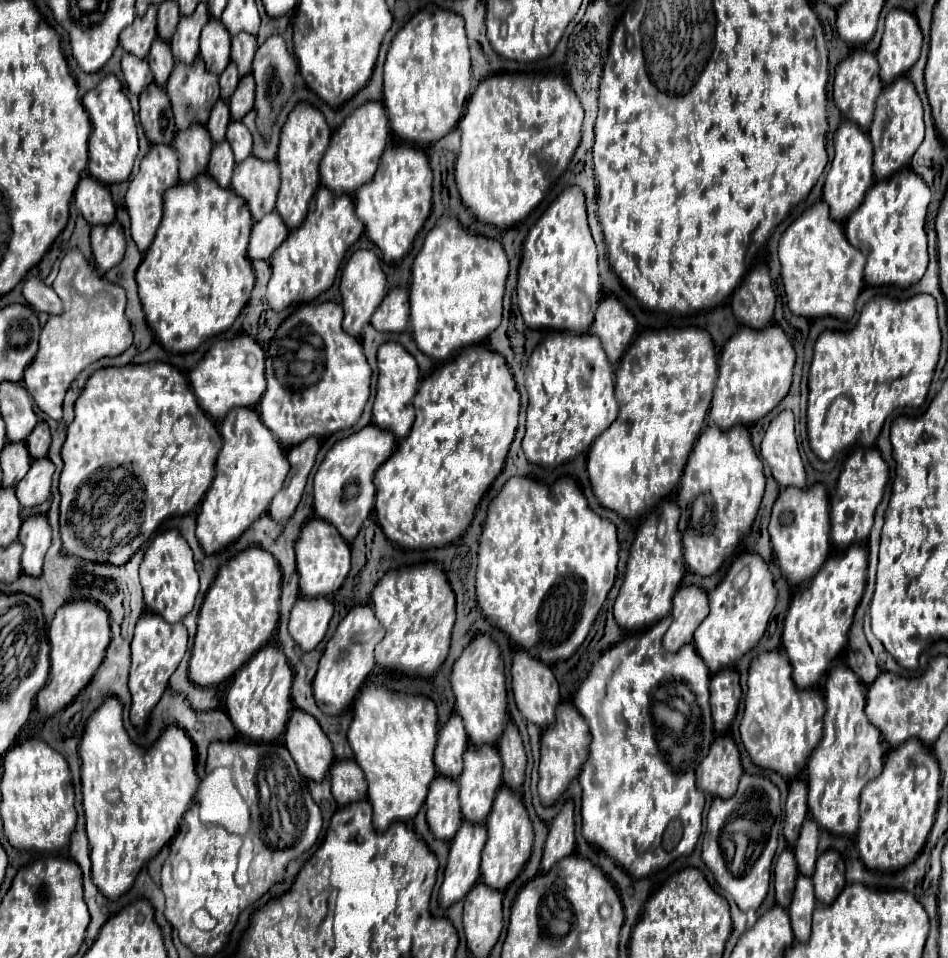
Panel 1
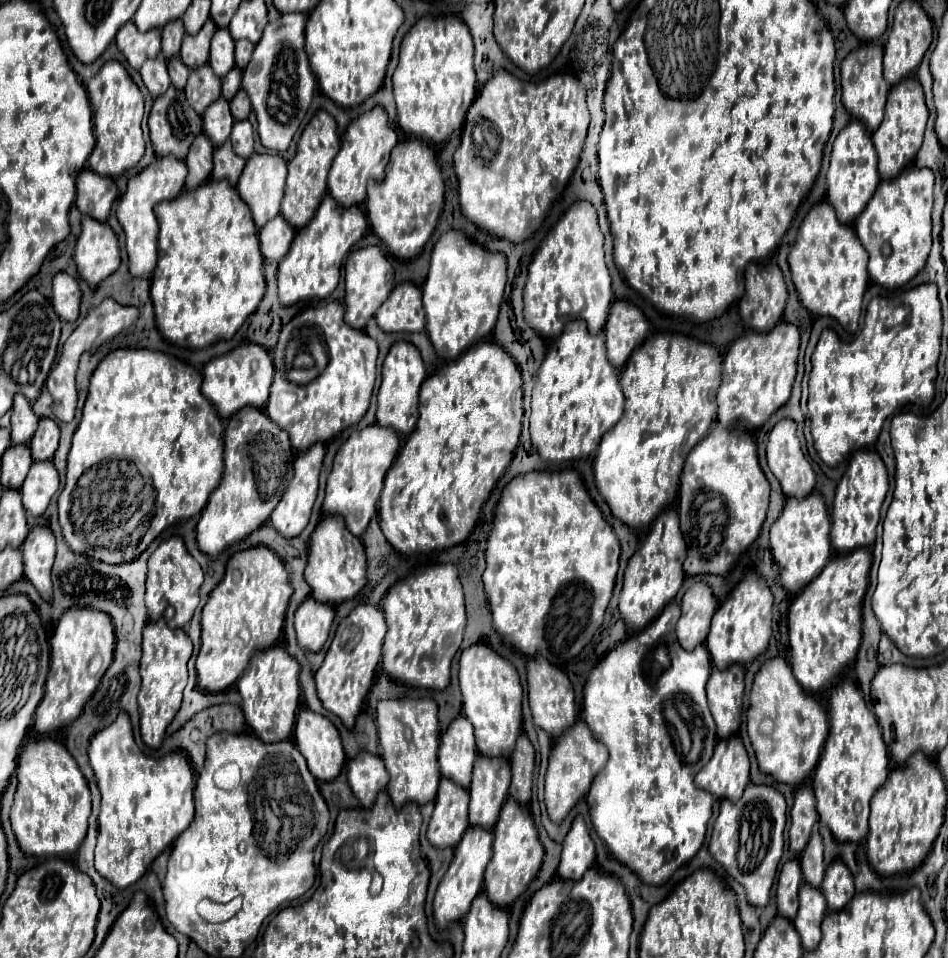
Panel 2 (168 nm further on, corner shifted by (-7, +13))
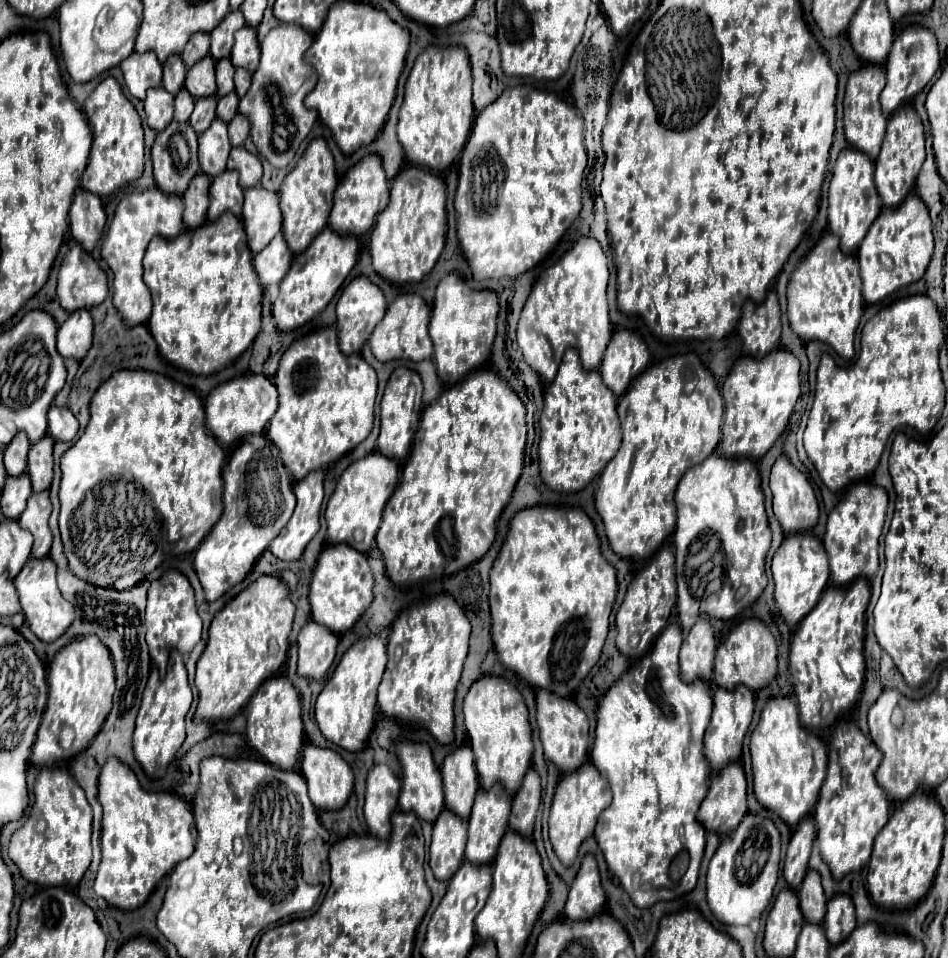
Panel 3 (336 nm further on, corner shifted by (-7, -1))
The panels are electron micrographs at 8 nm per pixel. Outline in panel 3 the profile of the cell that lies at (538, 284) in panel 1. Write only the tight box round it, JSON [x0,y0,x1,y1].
[517,239,613,385]

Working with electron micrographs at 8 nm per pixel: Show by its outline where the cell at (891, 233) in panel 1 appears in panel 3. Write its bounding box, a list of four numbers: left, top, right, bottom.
[857,193,931,303]

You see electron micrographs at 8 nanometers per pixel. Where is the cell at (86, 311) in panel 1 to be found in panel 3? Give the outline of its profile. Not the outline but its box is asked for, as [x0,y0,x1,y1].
[49,407,79,441]

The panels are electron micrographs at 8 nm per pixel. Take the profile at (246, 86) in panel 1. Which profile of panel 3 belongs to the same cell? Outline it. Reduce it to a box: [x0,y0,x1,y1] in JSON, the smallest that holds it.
[229,115,249,147]

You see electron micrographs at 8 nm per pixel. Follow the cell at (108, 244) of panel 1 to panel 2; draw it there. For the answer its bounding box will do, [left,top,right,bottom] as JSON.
[75,215,121,287]

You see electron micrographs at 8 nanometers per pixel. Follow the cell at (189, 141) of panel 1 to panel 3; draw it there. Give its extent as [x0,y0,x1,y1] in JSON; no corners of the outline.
[183,173,209,229]

